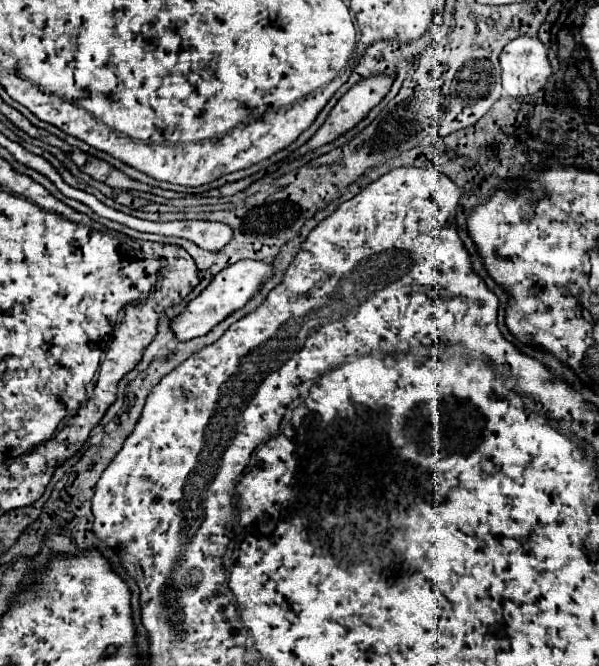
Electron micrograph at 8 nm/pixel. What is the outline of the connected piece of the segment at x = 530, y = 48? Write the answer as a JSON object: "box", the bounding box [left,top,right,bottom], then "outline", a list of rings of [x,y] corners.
{"box":[501,40,551,96],"outline":[[[513,40],[501,52],[501,84],[513,96],[531,96],[539,92],[551,74],[547,48],[541,40]]]}

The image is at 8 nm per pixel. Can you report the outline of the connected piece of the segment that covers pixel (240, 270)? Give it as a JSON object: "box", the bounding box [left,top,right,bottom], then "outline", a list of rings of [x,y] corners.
{"box":[171,260,273,342],"outline":[[[241,260],[225,270],[221,270],[211,284],[197,296],[193,298],[185,310],[181,314],[177,314],[171,320],[171,330],[175,334],[175,338],[179,342],[187,342],[199,336],[205,336],[213,326],[217,326],[221,320],[225,320],[229,314],[233,314],[235,310],[243,308],[247,304],[247,300],[259,290],[259,286],[271,276],[273,266],[265,264],[265,262],[257,262],[257,260]]]}

